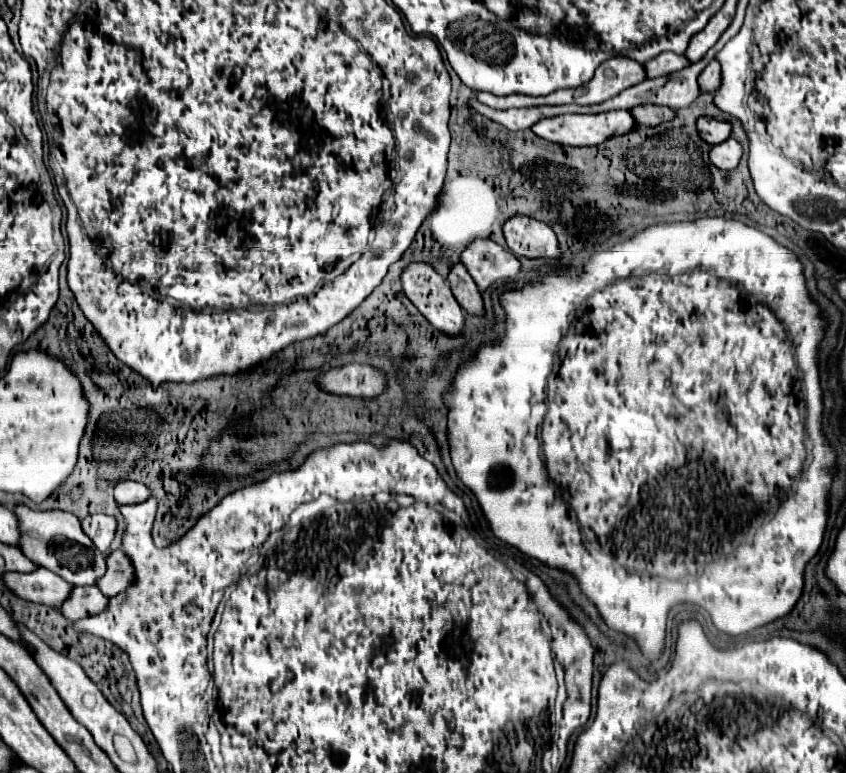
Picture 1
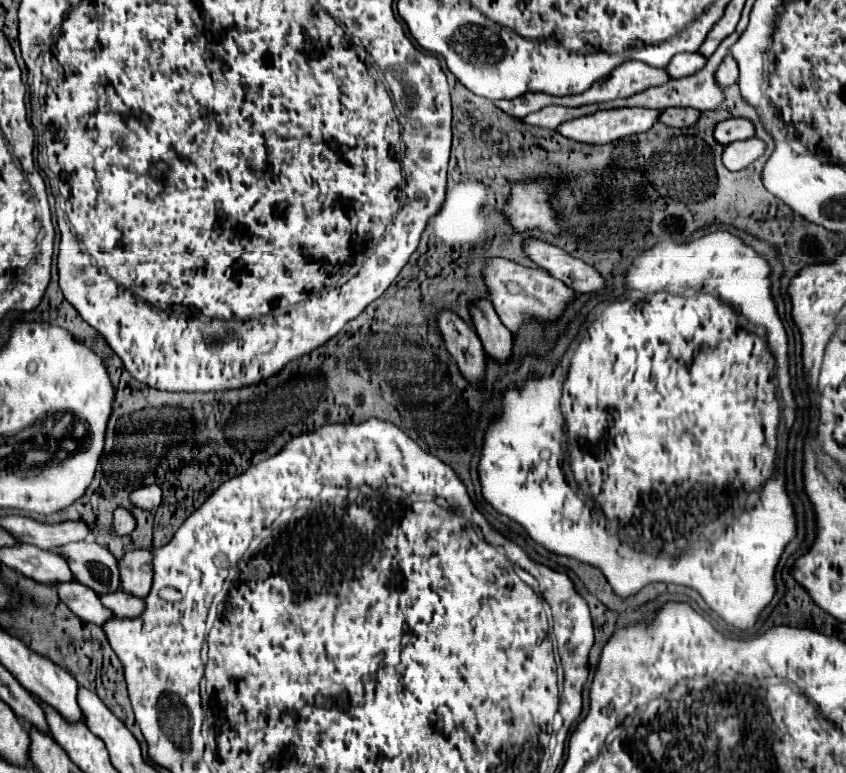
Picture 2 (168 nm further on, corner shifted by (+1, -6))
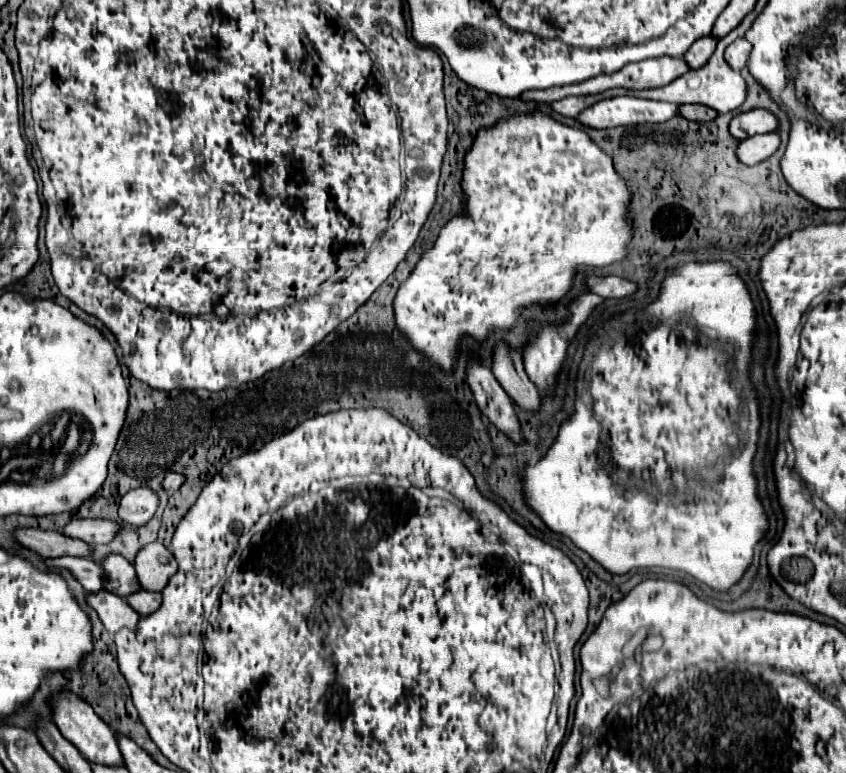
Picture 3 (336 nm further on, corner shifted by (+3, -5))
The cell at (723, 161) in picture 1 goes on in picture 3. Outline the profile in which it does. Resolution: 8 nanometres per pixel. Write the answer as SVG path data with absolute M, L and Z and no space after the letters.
M776 131L764 133L764 135L754 135L754 137L740 141L738 159L744 165L756 165L756 163L768 159L770 155L774 155L778 151L778 147L780 147L780 135Z

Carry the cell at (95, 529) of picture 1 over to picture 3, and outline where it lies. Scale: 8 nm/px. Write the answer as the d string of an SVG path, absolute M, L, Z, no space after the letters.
M138 487L128 491L120 501L120 519L126 525L146 525L158 509L158 493L150 487Z

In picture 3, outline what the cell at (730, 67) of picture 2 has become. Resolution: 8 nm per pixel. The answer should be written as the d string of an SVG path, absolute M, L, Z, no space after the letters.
M736 39L732 45L728 45L726 49L726 59L728 59L728 65L736 71L740 71L746 61L748 61L748 55L752 51L752 45L748 39Z

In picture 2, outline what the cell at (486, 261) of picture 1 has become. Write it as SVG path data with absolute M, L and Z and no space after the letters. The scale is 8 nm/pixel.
M488 258L482 268L482 278L484 278L486 290L490 294L490 302L496 310L498 318L514 334L518 332L518 328L522 326L522 322L528 316L556 320L564 312L566 302L574 296L574 290L564 286L560 280L552 278L546 270L528 268L528 266L516 264L506 258Z

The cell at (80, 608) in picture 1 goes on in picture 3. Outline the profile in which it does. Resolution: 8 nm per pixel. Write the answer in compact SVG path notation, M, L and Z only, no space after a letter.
M140 589L136 595L128 597L128 603L132 603L132 607L136 607L136 611L140 611L140 615L150 615L154 613L160 603L162 603L162 593L158 591L144 591Z

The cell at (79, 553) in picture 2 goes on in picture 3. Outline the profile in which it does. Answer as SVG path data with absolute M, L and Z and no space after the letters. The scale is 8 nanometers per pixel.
M108 555L104 559L102 567L104 567L104 585L106 585L104 589L108 589L120 597L128 597L142 589L138 583L134 565L128 563L124 557Z

